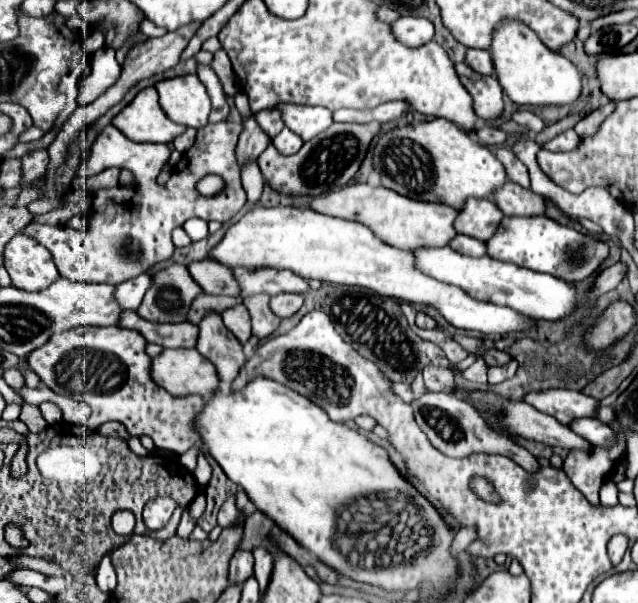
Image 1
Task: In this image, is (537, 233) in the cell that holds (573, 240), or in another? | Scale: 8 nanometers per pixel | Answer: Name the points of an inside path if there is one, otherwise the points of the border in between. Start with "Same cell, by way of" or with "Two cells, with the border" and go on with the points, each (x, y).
Same cell, by way of (540, 240)

